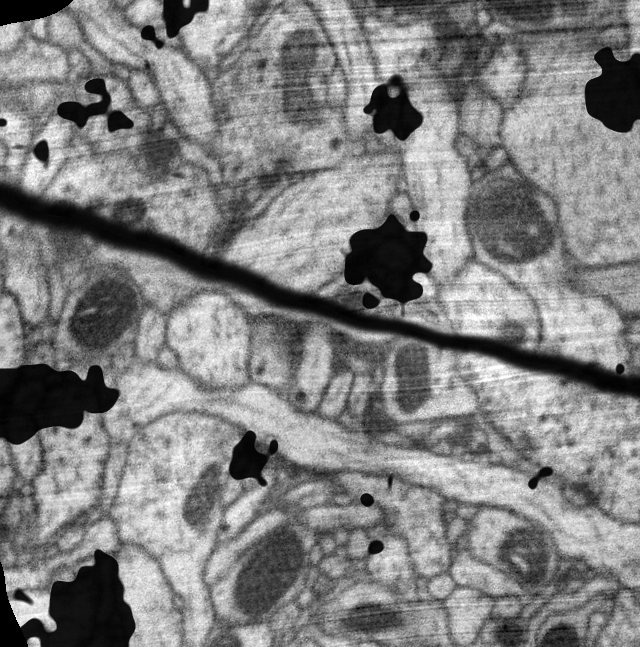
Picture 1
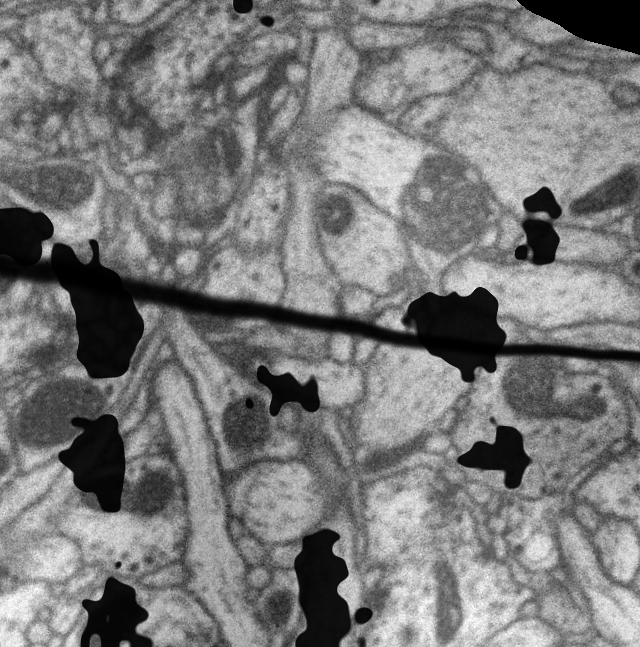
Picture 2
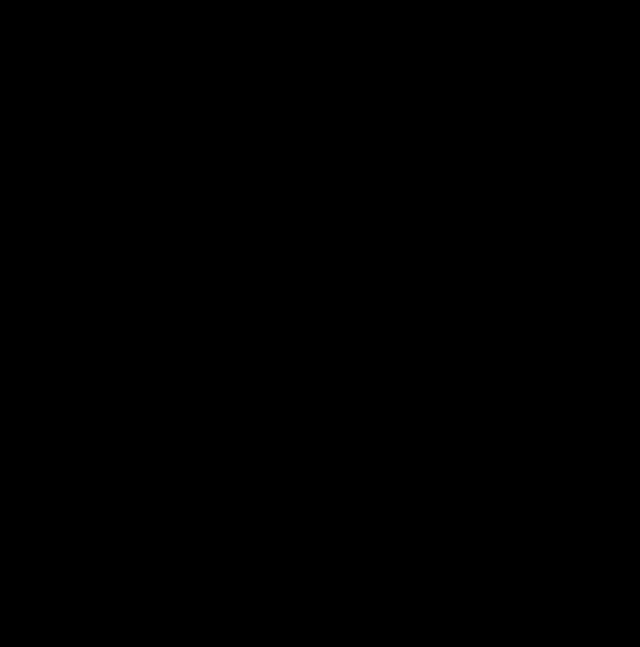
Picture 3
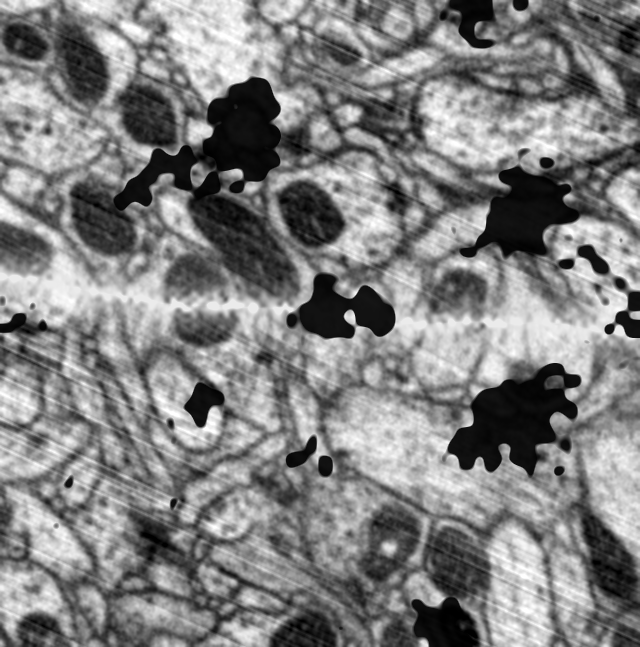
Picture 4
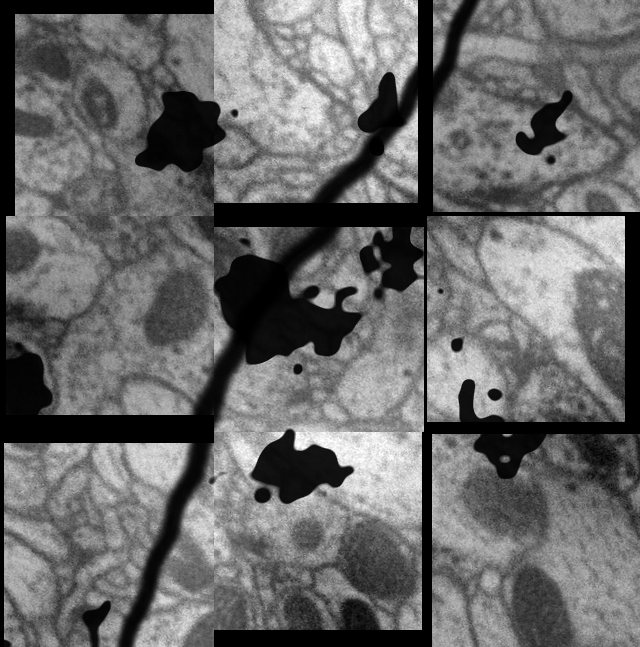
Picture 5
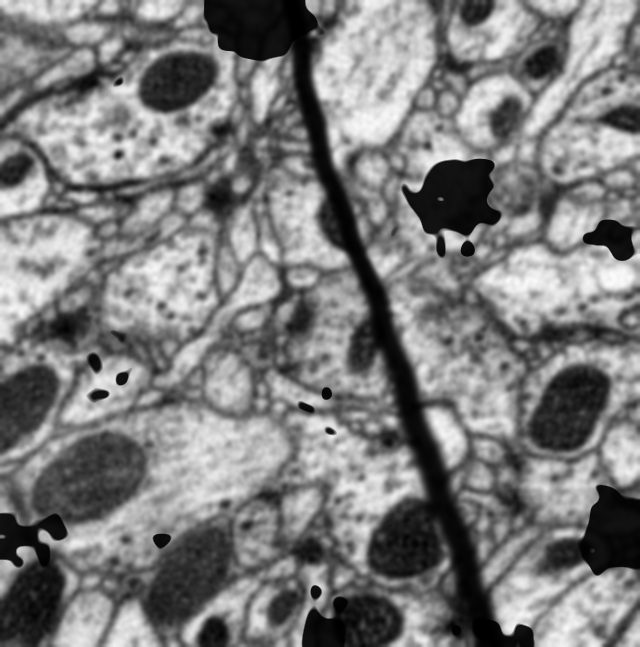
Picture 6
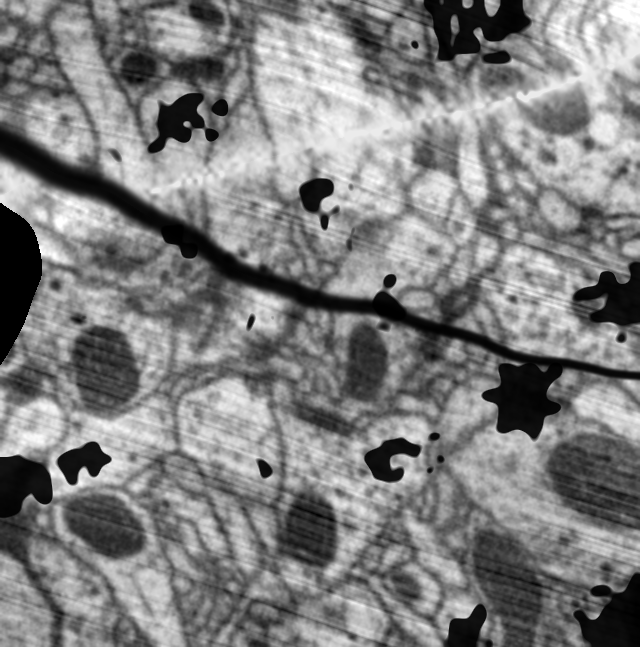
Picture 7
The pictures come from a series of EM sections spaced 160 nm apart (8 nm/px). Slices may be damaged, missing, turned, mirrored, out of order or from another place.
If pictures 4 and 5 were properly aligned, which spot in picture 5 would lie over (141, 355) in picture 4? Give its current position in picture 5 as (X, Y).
(109, 345)

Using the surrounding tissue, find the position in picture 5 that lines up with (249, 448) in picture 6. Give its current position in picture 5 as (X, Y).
(337, 445)

